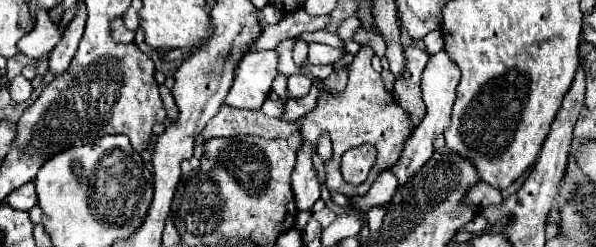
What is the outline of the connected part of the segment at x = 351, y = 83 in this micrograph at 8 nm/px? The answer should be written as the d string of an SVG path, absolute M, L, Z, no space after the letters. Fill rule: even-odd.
M361 45L359 53L355 55L353 63L349 65L349 81L347 81L345 91L341 95L321 93L317 107L311 113L307 113L305 119L301 121L299 133L301 133L302 141L295 169L293 169L293 191L295 191L299 211L309 211L321 195L321 185L319 185L315 169L313 169L312 155L316 150L319 137L323 133L329 133L331 143L333 143L333 159L325 163L327 187L329 187L329 191L337 191L337 193L343 193L349 197L363 195L365 191L369 191L369 187L375 183L377 175L381 175L385 169L391 169L397 163L397 159L403 151L405 139L413 133L411 119L407 117L409 113L399 107L399 103L393 99L393 95L385 89L381 75L373 71L373 65L371 65L373 55L375 55L375 51L371 45ZM363 143L371 143L377 147L377 151L379 151L377 163L373 165L371 173L363 185L351 185L341 175L341 169L339 169L341 155Z

